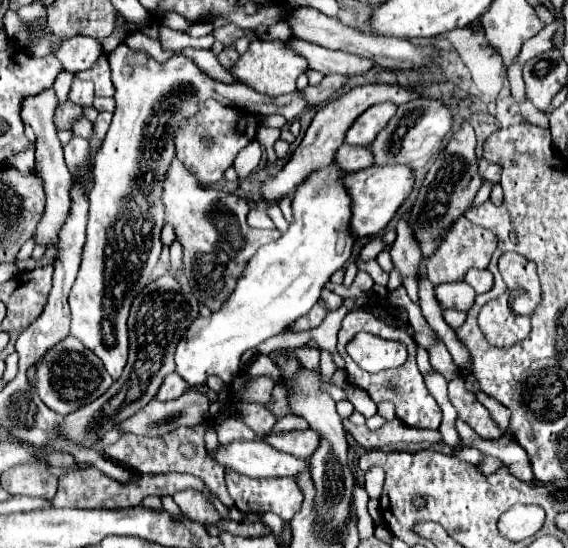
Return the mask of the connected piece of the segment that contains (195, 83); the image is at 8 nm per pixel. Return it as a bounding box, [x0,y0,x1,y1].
[69,44,305,380]

